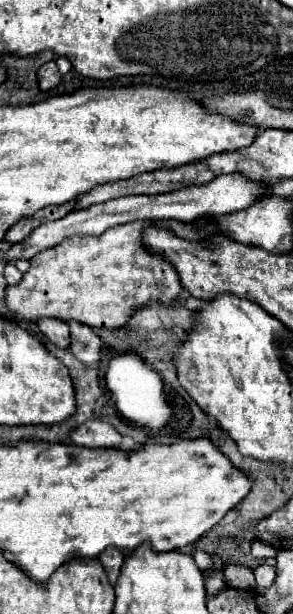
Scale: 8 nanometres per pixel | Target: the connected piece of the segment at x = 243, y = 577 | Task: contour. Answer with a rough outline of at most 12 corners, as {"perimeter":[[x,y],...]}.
{"perimeter":[[228,564],[224,580],[234,588],[254,588],[254,570]]}

